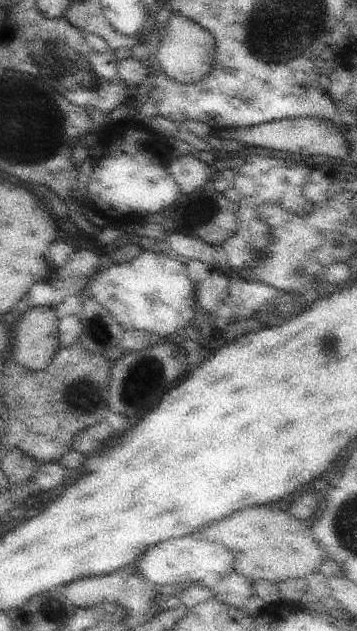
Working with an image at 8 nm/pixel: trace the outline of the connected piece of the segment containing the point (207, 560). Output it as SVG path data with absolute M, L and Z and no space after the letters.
M185 536L149 546L133 566L142 577L158 586L177 584L177 582L197 582L197 580L213 582L217 574L225 570L231 571L232 552L220 544L210 543L195 536Z

